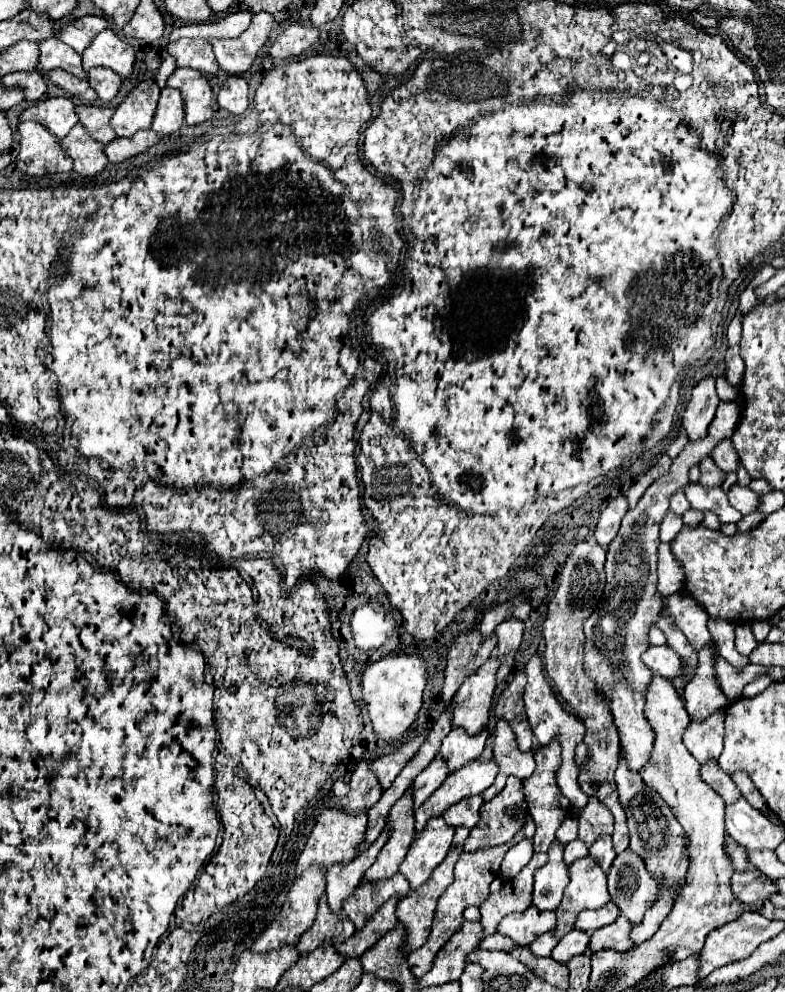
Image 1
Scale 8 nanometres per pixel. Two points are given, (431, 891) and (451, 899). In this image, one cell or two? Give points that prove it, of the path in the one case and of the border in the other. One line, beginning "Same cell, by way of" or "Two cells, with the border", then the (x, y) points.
Two cells, with the border (409, 955), (410, 952), (419, 949), (421, 945), (427, 942), (431, 934), (432, 922), (439, 897), (453, 883), (455, 865), (464, 852)

